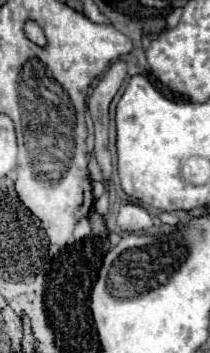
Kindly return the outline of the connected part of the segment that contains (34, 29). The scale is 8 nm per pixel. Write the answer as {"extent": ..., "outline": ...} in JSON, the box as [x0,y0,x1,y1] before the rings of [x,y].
{"extent":[25,21,45,45],"outline":[[[27,21],[25,23],[25,33],[27,33],[27,37],[33,41],[33,43],[37,43],[37,45],[45,45],[45,35],[43,35],[43,31],[41,31],[41,27],[35,23],[35,21]]]}

